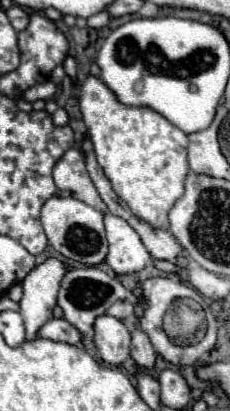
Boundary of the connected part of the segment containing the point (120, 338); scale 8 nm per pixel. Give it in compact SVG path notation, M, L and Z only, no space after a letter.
M100 315L94 321L94 345L106 365L120 365L130 357L130 331L110 315Z

